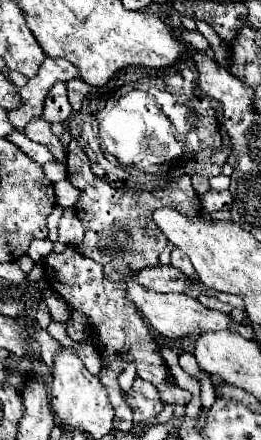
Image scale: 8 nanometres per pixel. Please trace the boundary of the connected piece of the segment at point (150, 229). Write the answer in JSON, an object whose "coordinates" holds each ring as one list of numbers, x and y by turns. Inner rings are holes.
{"coordinates":[[71,139,69,147,67,147,67,173,69,173,67,177,69,177,71,185,81,191,73,209,85,227,85,237,75,249,85,257,95,259,103,267,107,279,113,279,113,281,127,279,145,267,161,265,159,255,161,255,163,247,167,245,167,239,153,221,155,209,171,205,185,217,195,217,201,213,199,197,193,191,193,187,189,187,187,175,183,175,183,177,181,175,179,177,163,175,163,177,167,177,167,197,165,197,165,191,161,197,161,189,151,189,151,191,119,189,119,187,113,187,107,181,93,175,89,157,79,147,77,139]]}

